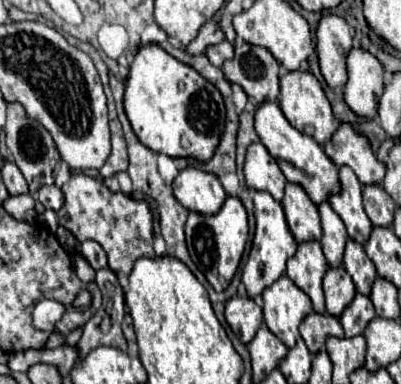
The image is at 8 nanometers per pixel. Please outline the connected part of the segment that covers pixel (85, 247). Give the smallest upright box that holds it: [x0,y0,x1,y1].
[80,241,106,269]

